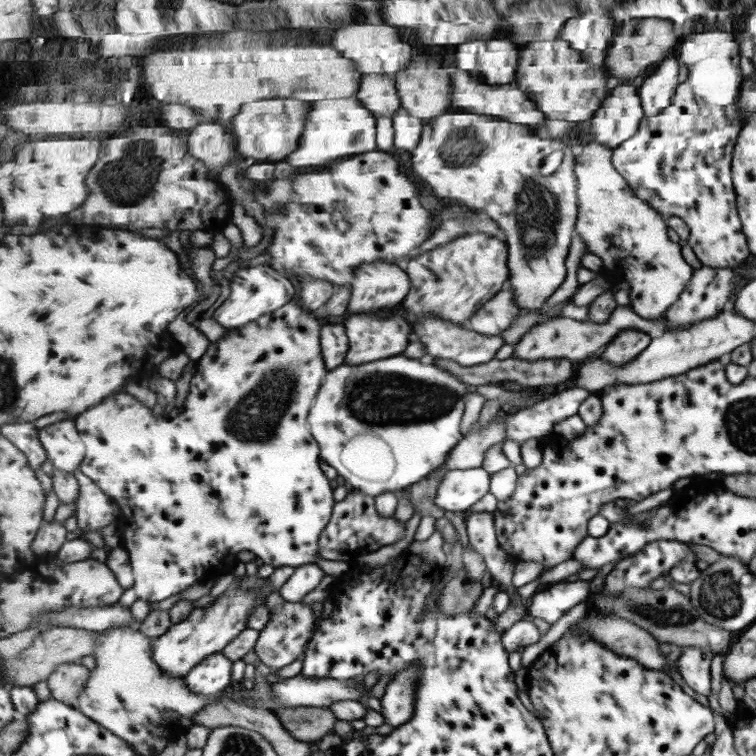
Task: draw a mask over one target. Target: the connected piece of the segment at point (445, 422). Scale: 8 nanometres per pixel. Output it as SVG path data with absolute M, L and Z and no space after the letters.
M397 356L397 358L385 358L383 362L371 362L371 364L363 364L363 366L347 366L345 364L345 366L339 366L335 370L330 370L326 376L327 378L323 381L322 388L318 392L318 397L315 398L315 410L310 412L311 432L319 443L322 460L336 468L341 480L348 482L355 491L363 491L364 494L377 498L386 492L403 491L412 485L418 485L418 482L429 477L433 470L437 470L444 464L447 457L450 456L450 451L462 441L461 424L463 424L465 408L467 408L467 396L471 394L471 390L465 381L459 380L459 377L453 376L451 372L447 372L433 363L423 364L419 359Z

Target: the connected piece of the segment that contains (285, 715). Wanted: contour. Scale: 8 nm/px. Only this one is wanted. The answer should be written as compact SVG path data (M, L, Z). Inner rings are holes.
M285 707L273 710L293 737L308 742L319 742L333 733L337 715L329 707Z

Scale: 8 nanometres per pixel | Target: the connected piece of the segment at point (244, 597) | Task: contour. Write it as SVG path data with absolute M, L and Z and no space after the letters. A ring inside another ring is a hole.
M240 586L232 591L229 589L209 608L193 609L183 622L172 624L161 637L153 639L155 662L173 678L186 678L195 666L207 657L223 652L231 641L248 629L255 607L265 604L265 593L267 592L247 593Z

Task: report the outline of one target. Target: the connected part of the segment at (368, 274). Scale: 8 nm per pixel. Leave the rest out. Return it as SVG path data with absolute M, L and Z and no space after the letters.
M383 260L363 265L355 273L349 312L375 312L403 302L412 289L407 274L395 263Z

